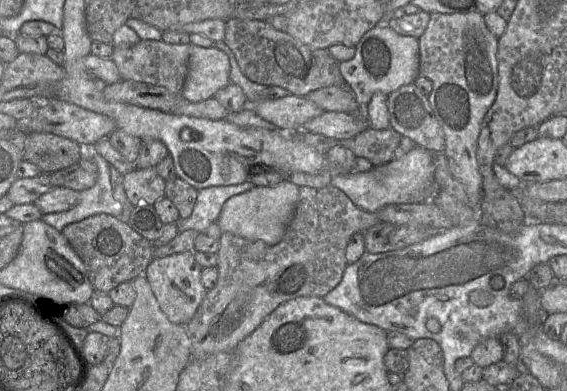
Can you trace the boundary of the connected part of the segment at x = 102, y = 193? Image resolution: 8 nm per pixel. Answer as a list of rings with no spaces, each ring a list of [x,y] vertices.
[[[91,148],[85,149],[84,156],[90,156],[98,167],[96,183],[91,188],[80,192],[79,201],[74,207],[63,212],[44,214],[40,219],[59,232],[68,224],[96,214],[108,214],[121,218],[123,213],[123,205],[113,197],[110,164]]]

